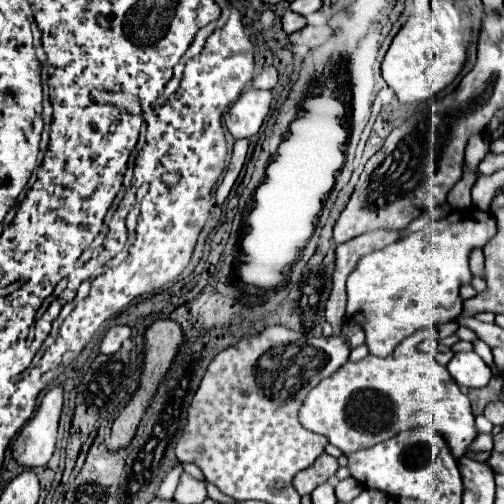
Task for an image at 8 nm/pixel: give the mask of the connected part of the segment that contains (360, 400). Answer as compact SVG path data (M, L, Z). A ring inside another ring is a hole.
M430 329L416 331L388 357L366 355L356 363L346 361L306 395L298 415L302 427L324 435L342 453L352 453L382 443L404 429L432 425L444 435L454 457L460 459L476 437L470 399L460 391L444 365L416 349L426 337L432 337Z

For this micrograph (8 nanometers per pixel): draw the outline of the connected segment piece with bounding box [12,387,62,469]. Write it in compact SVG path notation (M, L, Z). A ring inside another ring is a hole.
M54 387L46 393L36 415L26 423L12 445L12 457L26 469L44 467L56 445L58 419L62 411L62 387Z

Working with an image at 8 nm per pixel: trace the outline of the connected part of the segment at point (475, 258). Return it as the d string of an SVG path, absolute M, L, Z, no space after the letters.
M480 249L472 251L472 255L470 255L470 269L472 269L474 275L484 279L484 253Z

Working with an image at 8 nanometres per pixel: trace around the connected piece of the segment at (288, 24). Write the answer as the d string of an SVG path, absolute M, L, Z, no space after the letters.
M286 11L284 15L282 15L282 29L290 35L290 33L294 33L294 31L300 31L302 27L306 27L306 19L302 17L302 15L296 15L296 13L292 13L292 11Z

